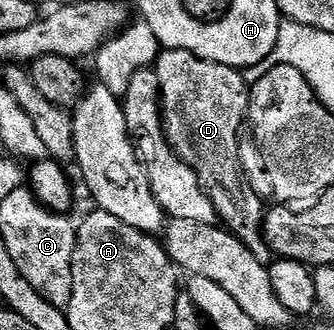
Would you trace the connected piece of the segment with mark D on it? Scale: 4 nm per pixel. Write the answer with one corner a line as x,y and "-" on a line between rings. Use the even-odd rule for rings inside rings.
161,50
154,69
160,82
160,110
164,121
164,136
169,145
176,156
194,169
198,181
204,186
204,192
214,205
219,222
240,239
256,259
267,260
270,252
264,242
266,206
260,200
259,193
252,188
252,183
244,172
244,159
240,156
240,126
245,126
248,117
250,84
237,68
218,65
185,51

